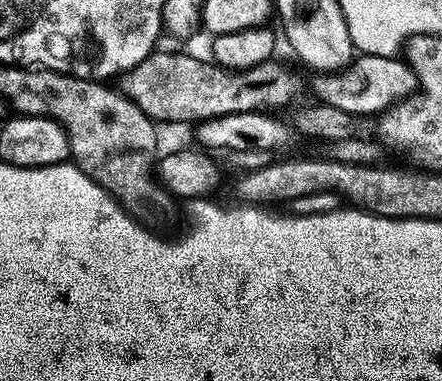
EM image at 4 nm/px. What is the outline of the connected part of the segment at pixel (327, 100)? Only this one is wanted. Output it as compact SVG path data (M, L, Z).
M356 55L348 67L340 71L328 71L316 75L311 88L315 91L316 101L337 107L351 113L356 118L386 111L403 97L416 91L417 85L413 70L402 59L395 56L364 56Z

